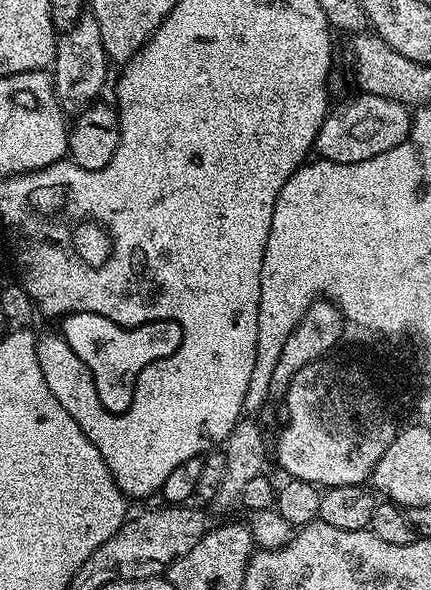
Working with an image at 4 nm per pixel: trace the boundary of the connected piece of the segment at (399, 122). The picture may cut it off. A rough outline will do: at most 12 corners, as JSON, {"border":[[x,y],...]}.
{"border":[[358,92],[334,108],[315,149],[363,163],[408,141],[410,110]]}

